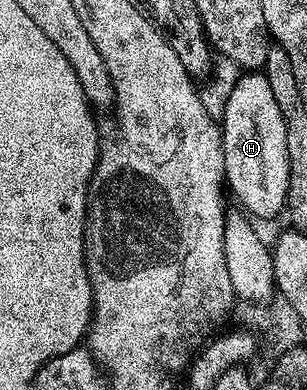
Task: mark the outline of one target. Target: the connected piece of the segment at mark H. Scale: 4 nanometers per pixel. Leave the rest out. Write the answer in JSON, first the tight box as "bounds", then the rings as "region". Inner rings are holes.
{"bounds":[222,72,290,219],"region":[[[244,72],[241,73],[239,80],[234,84],[234,90],[230,92],[230,100],[226,100],[226,112],[222,119],[222,133],[224,136],[224,177],[227,189],[237,198],[239,205],[253,219],[272,218],[276,213],[285,209],[288,200],[288,185],[290,184],[290,156],[286,152],[286,124],[282,120],[282,111],[279,110],[277,102],[274,101],[274,92],[270,92],[270,84],[266,80],[263,72]]]}

